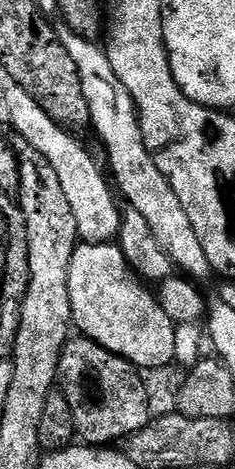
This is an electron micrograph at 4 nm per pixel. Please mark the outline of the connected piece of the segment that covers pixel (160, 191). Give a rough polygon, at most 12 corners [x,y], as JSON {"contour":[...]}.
{"contour":[[58,39],[119,195],[181,273],[211,277],[135,102],[99,43]]}

